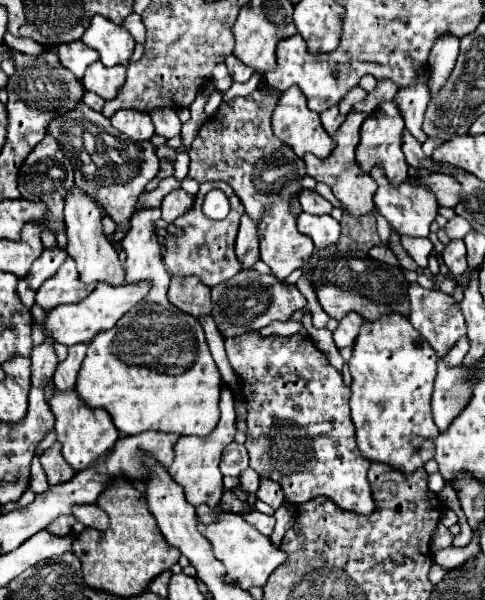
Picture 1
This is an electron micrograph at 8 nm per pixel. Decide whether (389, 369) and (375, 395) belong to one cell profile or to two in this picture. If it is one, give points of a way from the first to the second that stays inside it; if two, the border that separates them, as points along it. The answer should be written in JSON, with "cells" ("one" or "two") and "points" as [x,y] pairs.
{"cells":"one","points":[[385,380]]}

